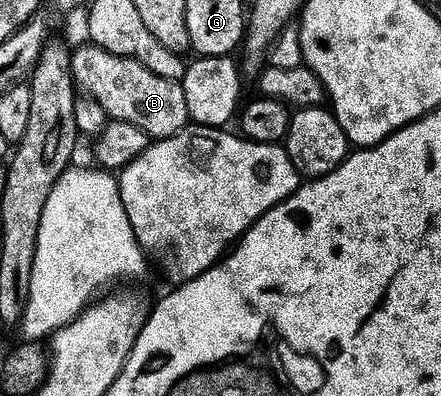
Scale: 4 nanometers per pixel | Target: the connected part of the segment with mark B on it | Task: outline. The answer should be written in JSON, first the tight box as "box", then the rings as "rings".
{"box":[72,44,190,140],"rings":[[[85,44],[82,50],[74,49],[72,57],[76,89],[98,101],[112,121],[138,126],[153,140],[175,137],[190,125],[182,83],[163,80],[163,76],[155,76],[155,72],[143,64],[120,58],[92,44]]]}

